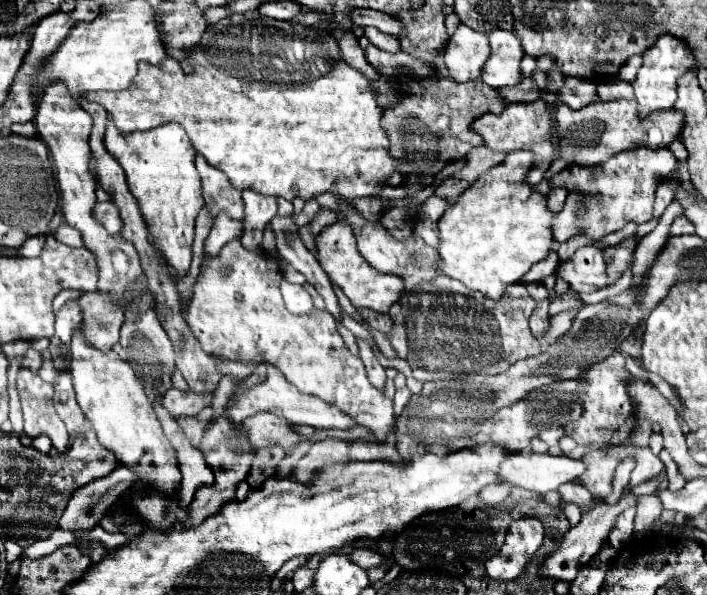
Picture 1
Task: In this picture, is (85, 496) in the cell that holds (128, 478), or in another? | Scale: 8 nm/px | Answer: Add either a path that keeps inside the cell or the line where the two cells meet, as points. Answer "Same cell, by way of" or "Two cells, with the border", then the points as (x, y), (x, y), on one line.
Same cell, by way of (115, 478)

